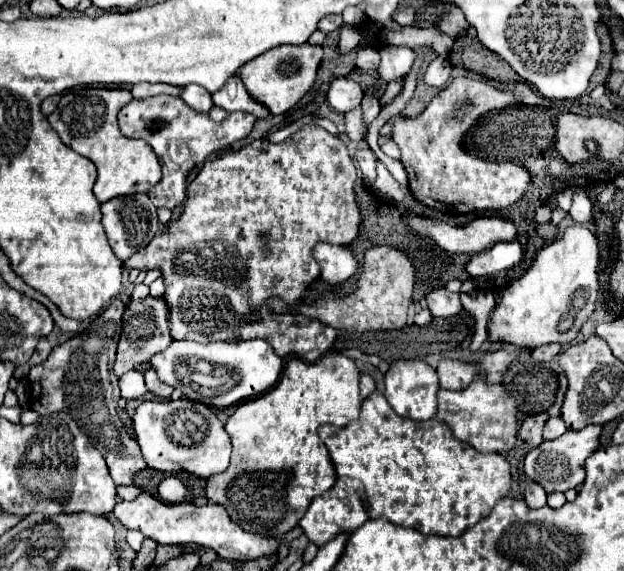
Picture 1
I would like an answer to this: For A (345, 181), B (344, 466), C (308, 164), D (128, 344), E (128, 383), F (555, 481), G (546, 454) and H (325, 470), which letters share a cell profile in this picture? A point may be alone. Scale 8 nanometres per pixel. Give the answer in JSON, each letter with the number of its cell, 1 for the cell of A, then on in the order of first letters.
{"A":1,"B":2,"C":1,"D":3,"E":4,"F":5,"G":5,"H":6}

